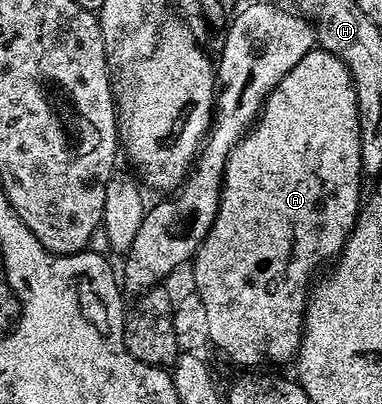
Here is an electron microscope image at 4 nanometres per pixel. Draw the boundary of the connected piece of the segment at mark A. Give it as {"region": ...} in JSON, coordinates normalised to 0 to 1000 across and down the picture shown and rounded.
{"region":[[[819,124],[798,134],[791,153],[717,213],[717,223],[696,243],[691,270],[681,275],[681,295],[647,337],[628,344],[586,423],[586,463],[576,470],[571,530],[524,604],[508,641],[500,646],[503,693],[513,700],[513,723],[524,730],[524,752],[534,760],[534,812],[565,861],[579,861],[618,901],[639,906],[702,906],[691,901],[743,901],[767,889],[785,869],[785,834],[796,829],[796,767],[806,757],[817,681],[848,651],[877,646],[901,621],[901,601],[932,559],[932,537],[948,512],[942,485],[942,314],[937,312],[937,252],[927,203],[911,166],[874,134],[846,124]]]}

